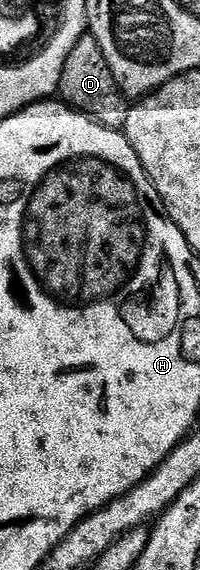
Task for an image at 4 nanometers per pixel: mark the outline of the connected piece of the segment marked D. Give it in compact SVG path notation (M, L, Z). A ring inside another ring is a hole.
M91 34L82 37L70 52L66 66L62 70L58 96L68 107L86 113L107 128L117 130L123 129L124 117L128 115L130 109L129 97L114 78L114 70L110 70L110 62L106 60L102 46L98 44L98 38L94 38Z

